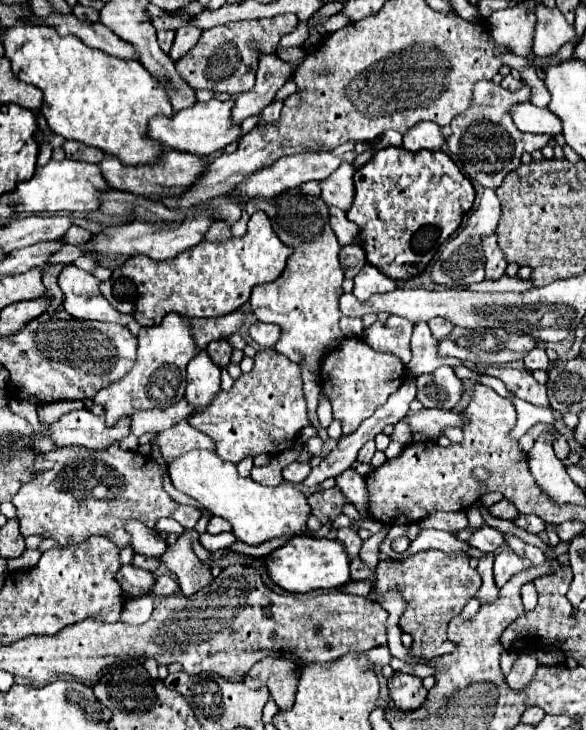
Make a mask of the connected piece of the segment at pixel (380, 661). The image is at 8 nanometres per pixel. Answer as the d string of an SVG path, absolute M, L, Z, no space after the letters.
M387 645L373 647L373 649L365 651L363 655L365 655L365 657L367 657L367 661L369 661L369 669L389 665L389 661L391 661L391 653L389 653L389 647L387 647Z

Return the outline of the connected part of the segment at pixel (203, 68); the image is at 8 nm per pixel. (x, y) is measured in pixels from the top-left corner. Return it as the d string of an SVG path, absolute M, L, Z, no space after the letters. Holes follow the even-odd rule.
M293 13L275 15L271 19L251 19L251 21L237 21L229 25L219 25L209 31L203 31L203 37L197 41L197 45L181 57L175 67L179 75L195 89L211 89L211 91L227 91L229 95L239 95L243 91L253 89L255 85L255 71L259 65L259 57L267 53L275 53L279 39L287 33L291 33L297 27L297 17ZM247 41L259 41L261 49L259 53L253 51Z

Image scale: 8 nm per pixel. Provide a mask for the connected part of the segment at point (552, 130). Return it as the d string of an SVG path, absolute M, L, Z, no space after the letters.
M529 101L513 105L511 117L517 129L525 133L547 133L547 135L561 133L561 121L557 119L557 115L553 115L549 109L539 109Z

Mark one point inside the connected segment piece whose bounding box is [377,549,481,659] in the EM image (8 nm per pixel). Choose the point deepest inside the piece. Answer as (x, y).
(437, 586)

